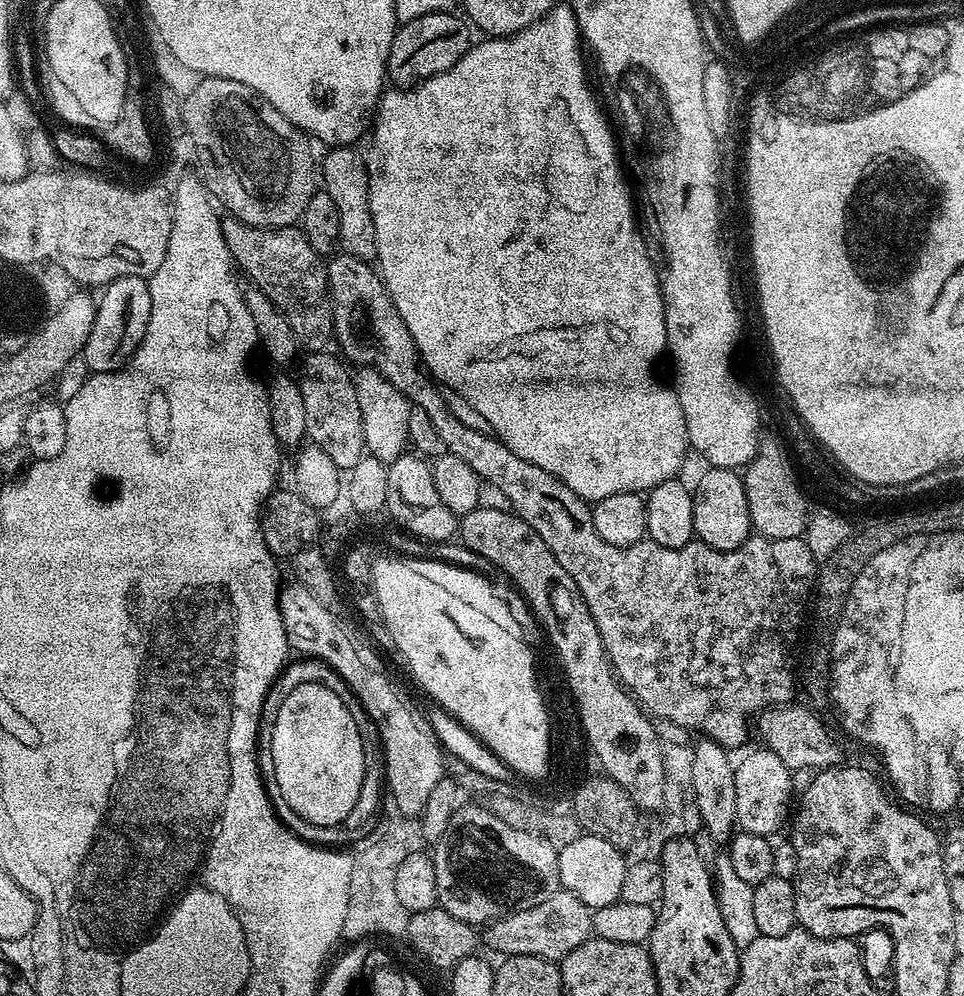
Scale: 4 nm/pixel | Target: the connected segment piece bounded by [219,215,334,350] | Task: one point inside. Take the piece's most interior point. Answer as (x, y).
(282, 265)

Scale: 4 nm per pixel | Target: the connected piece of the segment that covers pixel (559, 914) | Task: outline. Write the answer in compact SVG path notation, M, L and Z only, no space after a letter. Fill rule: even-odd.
M561 890L555 892L550 898L546 898L546 902L538 902L538 906L509 912L507 916L492 921L486 928L488 944L494 951L501 952L501 957L504 958L509 956L537 956L543 960L559 962L574 950L578 950L578 946L585 944L593 935L592 913L593 909L587 908L581 900L574 898L574 894Z

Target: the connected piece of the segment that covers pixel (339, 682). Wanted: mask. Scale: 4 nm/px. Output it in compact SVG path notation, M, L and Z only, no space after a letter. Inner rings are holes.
M333 668L328 672L328 680L323 680L321 685L326 686L326 690L334 690L334 694L338 694L338 698L342 698L342 706L346 706L346 710L350 710L350 718L354 718L354 726L358 726L358 735L362 737L362 750L366 758L364 777L362 778L362 790L358 794L358 802L354 802L354 810L350 810L350 814L344 819L342 826L335 828L316 828L312 824L303 823L300 816L293 812L288 813L286 823L289 830L296 833L302 840L309 842L327 841L327 843L332 846L344 846L349 842L359 841L362 833L377 819L378 813L381 811L380 791L383 793L386 788L384 747L382 746L382 738L380 737L378 726L368 717L364 705L362 705L360 699L353 694L351 686L346 683ZM324 839L328 839L329 841ZM347 840L352 841L347 842Z

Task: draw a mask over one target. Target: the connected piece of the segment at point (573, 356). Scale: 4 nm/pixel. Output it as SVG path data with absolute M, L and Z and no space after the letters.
M557 6L551 8L538 22L534 22L530 27L523 28L522 31L516 32L512 36L484 38L481 41L481 44L479 42L473 43L466 55L458 58L458 62L454 62L454 66L450 66L450 70L432 76L429 80L421 80L418 84L393 87L391 89L393 92L391 90L385 91L380 97L379 104L376 105L374 123L370 128L372 160L370 156L367 169L370 212L374 218L374 230L376 231L375 263L378 265L380 279L383 280L384 289L390 294L402 322L406 322L406 330L410 330L410 334L414 338L416 351L420 354L423 367L444 388L458 390L458 394L462 394L462 398L468 399L470 406L474 406L474 410L478 410L478 414L483 414L486 417L486 422L490 422L496 439L501 440L510 450L514 450L514 454L518 454L518 458L526 458L526 462L546 470L546 474L554 474L554 478L558 478L566 486L570 486L570 490L574 490L576 496L581 496L583 500L589 502L610 498L610 494L647 493L677 475L683 464L684 456L690 452L690 445L682 406L678 402L675 391L664 392L663 386L656 381L656 376L652 373L656 368L656 359L660 355L663 357L668 347L662 276L658 268L652 265L654 263L653 257L650 255L645 237L638 227L638 212L636 208L636 212L632 209L632 196L628 193L628 184L624 181L623 174L620 173L620 160L616 157L616 140L612 137L612 128L608 125L608 120L604 117L604 112L600 109L600 104L596 101L591 86L588 85L587 74L584 73L584 56L580 53L582 37L576 16L571 7Z

